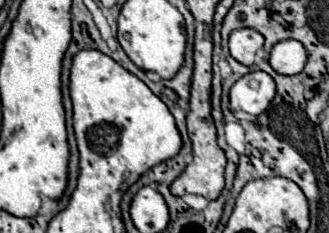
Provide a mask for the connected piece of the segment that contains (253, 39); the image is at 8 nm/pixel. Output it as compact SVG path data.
M237 29L229 37L229 51L241 65L253 65L255 53L263 47L263 37L253 29Z

